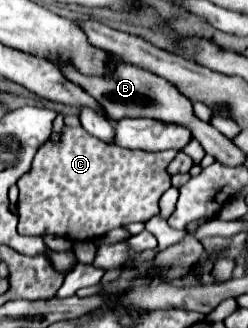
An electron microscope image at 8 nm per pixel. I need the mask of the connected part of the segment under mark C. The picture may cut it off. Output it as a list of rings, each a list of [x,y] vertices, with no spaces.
[[[64,125],[60,139],[48,139],[36,153],[32,169],[18,181],[18,233],[60,235],[72,241],[102,237],[110,229],[158,215],[158,199],[170,189],[168,165],[178,151],[130,151],[108,145],[82,127]]]

